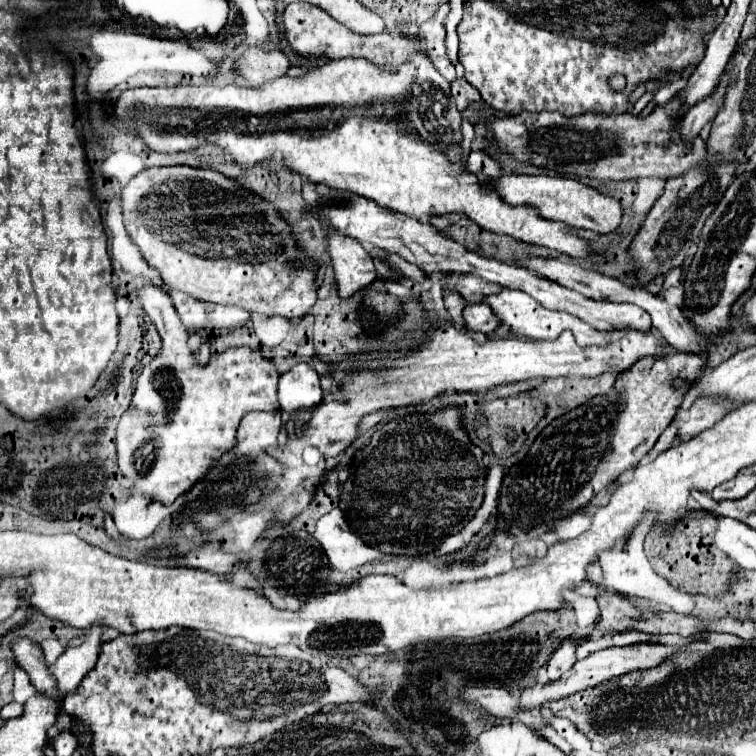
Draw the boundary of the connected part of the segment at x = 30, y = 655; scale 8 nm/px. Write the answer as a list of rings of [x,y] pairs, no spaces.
[[[18,637],[12,641],[12,653],[14,653],[14,659],[18,663],[18,667],[22,667],[28,675],[30,675],[30,681],[36,689],[40,689],[40,693],[46,693],[46,695],[52,695],[56,697],[56,689],[54,689],[54,681],[46,669],[46,663],[44,663],[44,655],[42,655],[42,649],[30,641],[28,637]]]

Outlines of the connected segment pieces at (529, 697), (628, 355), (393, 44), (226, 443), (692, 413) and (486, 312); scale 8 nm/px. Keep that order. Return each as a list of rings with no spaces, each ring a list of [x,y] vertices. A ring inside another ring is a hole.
[[[634,645],[634,647],[608,647],[608,649],[602,649],[602,651],[596,651],[592,655],[588,655],[586,659],[582,661],[576,661],[572,665],[572,669],[568,669],[558,681],[550,681],[546,685],[542,683],[536,683],[528,689],[522,691],[522,697],[520,697],[520,709],[536,709],[540,707],[542,703],[546,701],[554,701],[554,699],[560,699],[560,697],[566,697],[566,695],[572,695],[576,691],[582,691],[582,689],[588,689],[588,687],[594,687],[610,677],[616,677],[616,675],[622,675],[622,673],[628,673],[628,671],[636,671],[636,669],[650,669],[654,665],[658,665],[664,657],[672,655],[676,649],[672,647],[648,647],[648,645]]]
[[[444,323],[440,329],[434,331],[430,341],[422,345],[418,351],[408,355],[406,359],[394,361],[390,365],[390,373],[374,375],[374,373],[354,373],[344,381],[340,389],[328,391],[320,405],[314,409],[312,419],[308,421],[308,429],[304,431],[302,437],[292,437],[284,447],[268,449],[282,465],[284,465],[284,475],[272,477],[268,485],[268,495],[256,505],[256,507],[272,507],[276,509],[276,521],[288,523],[292,517],[296,517],[310,501],[312,491],[316,485],[324,479],[324,469],[326,461],[342,453],[358,435],[358,421],[362,415],[372,413],[372,411],[382,411],[388,407],[402,407],[410,403],[418,403],[424,399],[430,399],[442,391],[488,391],[490,387],[502,385],[502,383],[516,383],[516,381],[526,381],[526,379],[536,379],[536,377],[598,377],[602,373],[624,373],[628,371],[636,361],[644,357],[654,357],[660,359],[664,357],[664,339],[656,337],[656,329],[648,329],[648,333],[640,333],[638,329],[624,329],[624,331],[612,331],[612,341],[608,345],[590,345],[590,347],[580,347],[572,333],[562,333],[554,341],[486,341],[484,345],[476,345],[472,339],[456,331],[450,323]]]
[[[290,3],[282,15],[282,25],[284,25],[284,37],[290,45],[290,49],[300,57],[308,57],[308,59],[316,59],[316,57],[326,57],[326,59],[362,57],[366,61],[374,61],[374,65],[380,65],[388,71],[396,71],[404,61],[408,61],[408,57],[412,57],[412,53],[428,53],[428,59],[432,61],[436,71],[452,83],[456,79],[456,71],[450,65],[450,61],[446,57],[446,47],[444,47],[446,31],[444,31],[442,19],[446,13],[448,13],[448,5],[442,5],[438,9],[438,13],[420,27],[420,31],[418,31],[420,35],[416,35],[416,37],[404,37],[404,35],[388,33],[388,31],[384,35],[360,37],[360,35],[348,31],[336,19],[332,19],[324,9],[310,5],[310,3]]]
[[[148,283],[136,289],[136,297],[142,303],[146,315],[150,315],[150,321],[156,325],[164,345],[160,355],[156,355],[154,361],[146,365],[142,375],[138,377],[132,403],[118,423],[118,467],[122,475],[134,483],[132,489],[140,491],[152,501],[170,505],[208,471],[214,459],[218,459],[226,449],[232,449],[236,445],[236,429],[248,411],[278,409],[278,371],[266,357],[248,347],[232,347],[224,351],[224,355],[212,357],[206,367],[200,367],[188,347],[188,333],[174,311],[170,295],[164,289]]]
[[[694,401],[694,405],[690,409],[680,407],[672,421],[676,425],[678,441],[688,441],[688,439],[696,437],[700,431],[716,425],[734,407],[736,407],[736,403],[728,403],[728,401],[718,401],[718,403]]]
[[[468,303],[462,311],[462,317],[468,329],[482,331],[486,335],[490,335],[498,327],[498,319],[494,317],[492,309],[488,309],[488,305],[484,303]]]

